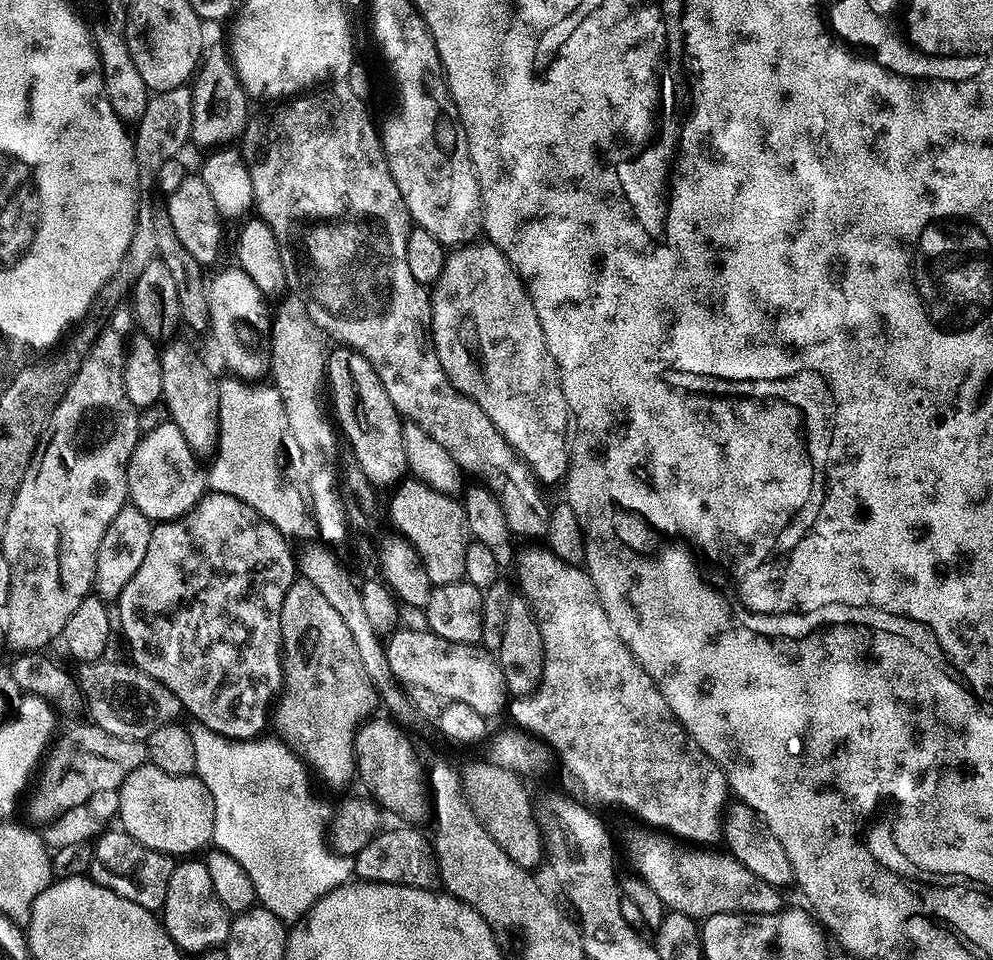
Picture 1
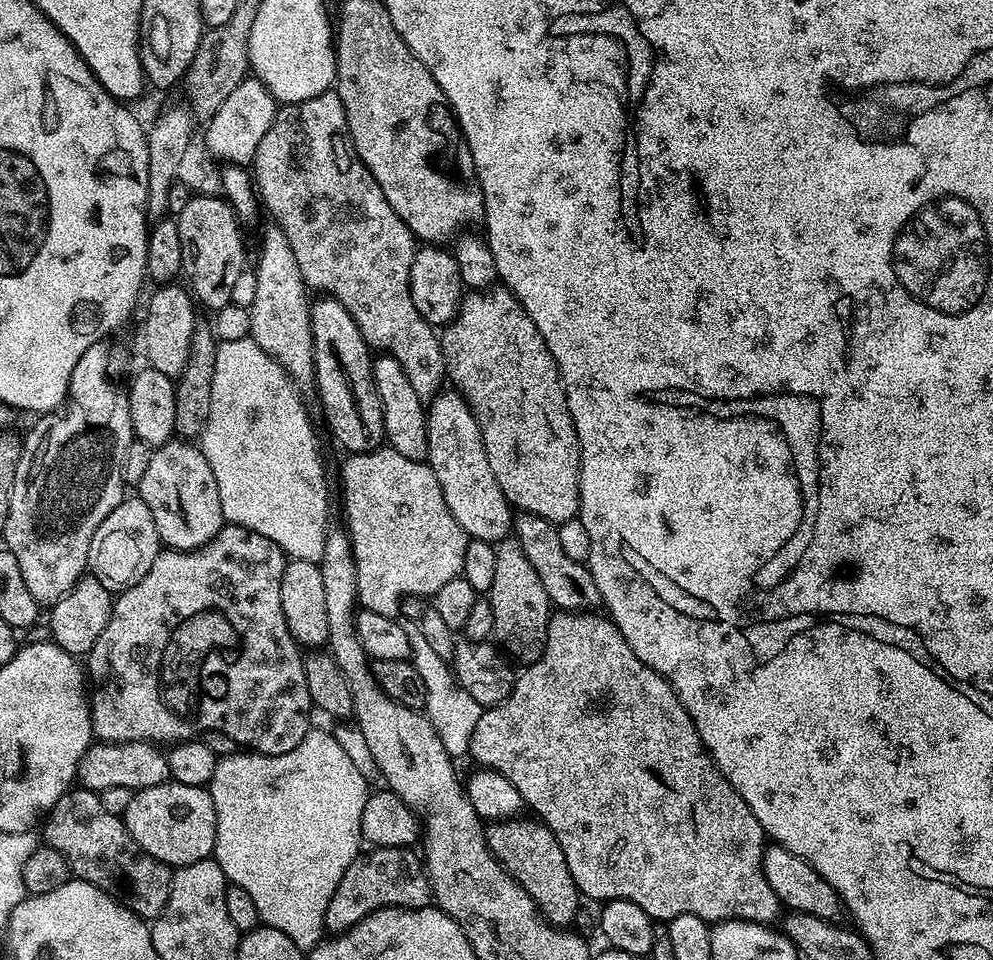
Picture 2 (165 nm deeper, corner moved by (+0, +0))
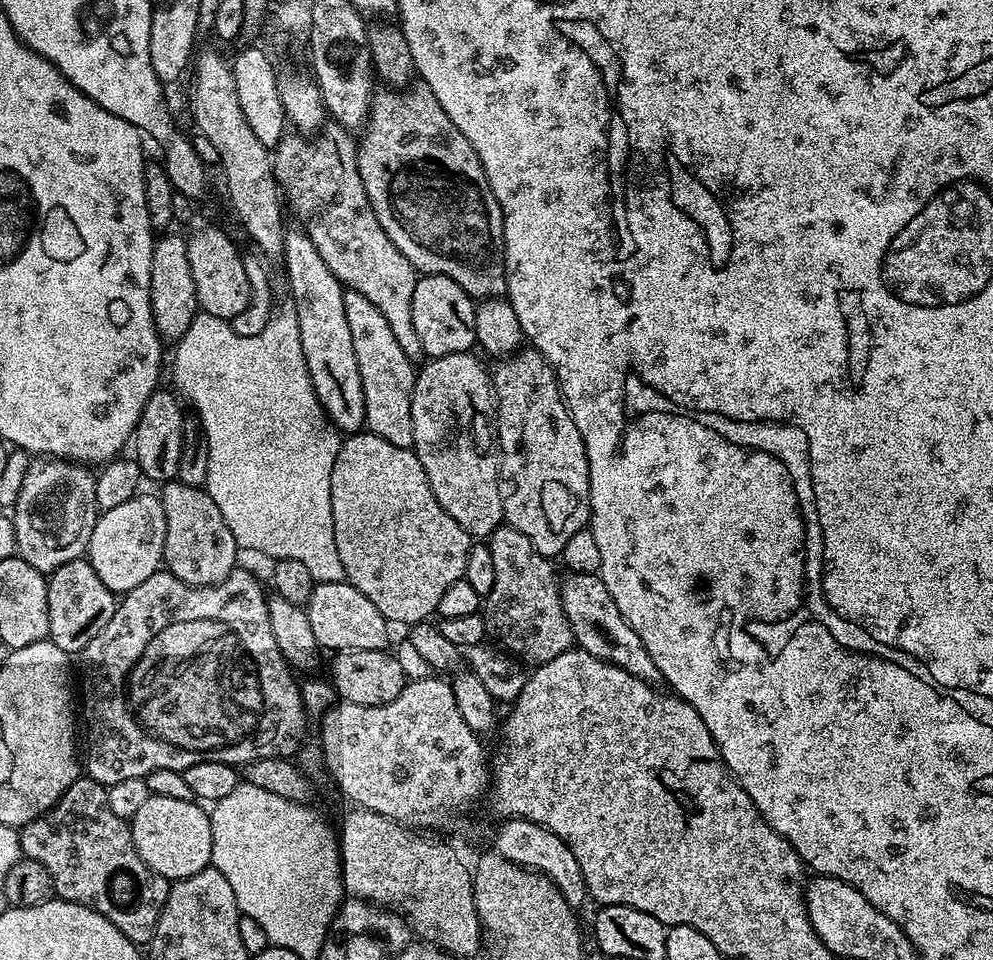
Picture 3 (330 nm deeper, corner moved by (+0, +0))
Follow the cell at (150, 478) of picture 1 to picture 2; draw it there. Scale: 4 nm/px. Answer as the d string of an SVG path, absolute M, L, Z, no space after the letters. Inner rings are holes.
M173 438L153 451L138 491L138 498L146 502L150 514L154 514L161 545L168 548L191 552L193 548L211 542L226 523L218 498L218 482L214 470L210 470L210 462L206 462L204 453L195 443L183 438Z

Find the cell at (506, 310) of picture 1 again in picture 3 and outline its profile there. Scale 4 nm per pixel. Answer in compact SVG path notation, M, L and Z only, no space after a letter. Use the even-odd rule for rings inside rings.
M524 346L510 356L497 359L495 364L496 369L493 367L490 375L496 392L494 437L500 443L498 455L504 520L507 527L526 534L538 554L556 558L563 553L566 542L570 542L574 534L585 531L590 524L592 507L586 446L582 442L582 434L578 434L578 426L574 426L570 410L564 404L556 371L542 353L531 346Z

